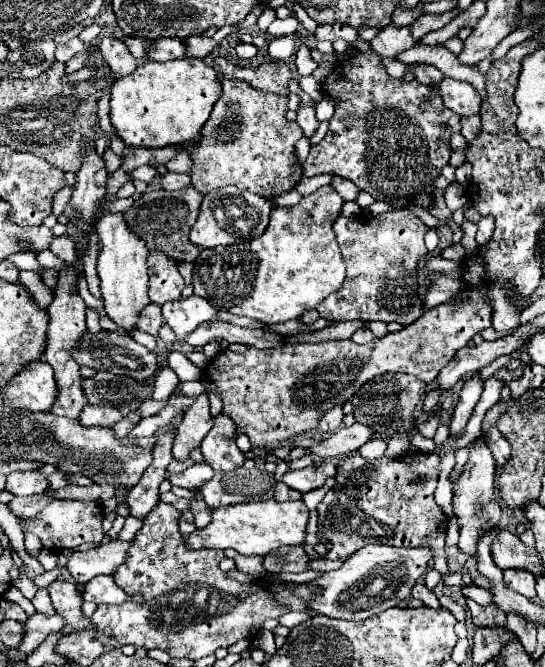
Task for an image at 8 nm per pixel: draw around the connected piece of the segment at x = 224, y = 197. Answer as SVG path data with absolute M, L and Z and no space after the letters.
M221 186L219 190L211 190L205 194L199 218L195 226L191 228L189 240L199 248L215 248L215 246L231 246L241 242L251 242L259 238L267 224L269 224L269 212L273 204L265 198L259 198L257 194L239 192L235 186Z

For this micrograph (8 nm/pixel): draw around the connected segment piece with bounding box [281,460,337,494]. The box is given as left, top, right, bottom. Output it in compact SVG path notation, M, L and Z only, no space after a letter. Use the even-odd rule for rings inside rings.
M321 462L319 466L313 464L313 466L307 466L307 468L301 468L301 470L287 470L283 476L281 476L281 482L287 484L289 488L293 490L299 490L301 494L313 490L313 488L319 488L323 486L325 478L327 476L335 476L337 468L333 462Z

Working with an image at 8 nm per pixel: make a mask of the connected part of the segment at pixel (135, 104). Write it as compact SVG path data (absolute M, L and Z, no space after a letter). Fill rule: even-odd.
M179 58L169 62L143 62L135 72L119 78L111 86L111 124L119 138L133 148L165 148L187 144L199 136L211 106L219 100L221 82L215 68L199 58Z

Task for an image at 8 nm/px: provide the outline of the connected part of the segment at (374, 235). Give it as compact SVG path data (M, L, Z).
M403 208L379 216L339 216L333 222L333 230L341 248L343 262L347 266L347 278L341 290L329 294L317 306L321 318L331 322L381 320L399 322L403 326L415 322L423 314L423 302L417 292L417 268L419 262L429 254L423 242L423 236L429 228L411 210Z

